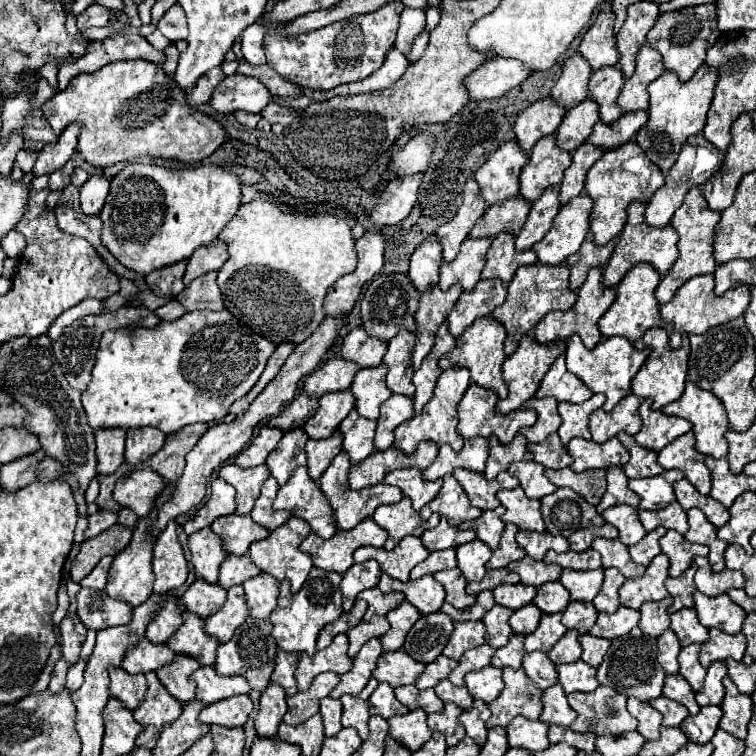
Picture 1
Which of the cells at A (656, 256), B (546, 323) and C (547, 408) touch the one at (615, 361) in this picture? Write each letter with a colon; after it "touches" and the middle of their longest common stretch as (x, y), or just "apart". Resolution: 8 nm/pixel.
A: apart
B: touches (582, 341)
C: apart

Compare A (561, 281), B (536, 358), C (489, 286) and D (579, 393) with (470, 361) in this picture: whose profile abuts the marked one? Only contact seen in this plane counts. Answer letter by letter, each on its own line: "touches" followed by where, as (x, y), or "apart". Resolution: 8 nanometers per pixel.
A: touches (505, 331)
B: touches (504, 380)
C: touches (472, 323)
D: apart

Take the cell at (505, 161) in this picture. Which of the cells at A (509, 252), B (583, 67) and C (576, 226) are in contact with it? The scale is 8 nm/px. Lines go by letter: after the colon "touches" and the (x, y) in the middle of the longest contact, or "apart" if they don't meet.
A: apart
B: apart
C: apart

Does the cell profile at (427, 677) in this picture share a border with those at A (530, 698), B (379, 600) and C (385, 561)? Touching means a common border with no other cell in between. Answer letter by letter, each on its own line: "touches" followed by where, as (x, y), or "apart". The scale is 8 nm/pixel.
A: apart
B: apart
C: apart

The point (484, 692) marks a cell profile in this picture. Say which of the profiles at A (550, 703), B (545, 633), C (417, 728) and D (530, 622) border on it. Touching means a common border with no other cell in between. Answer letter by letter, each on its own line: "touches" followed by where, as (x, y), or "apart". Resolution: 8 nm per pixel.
A: apart
B: apart
C: apart
D: apart

